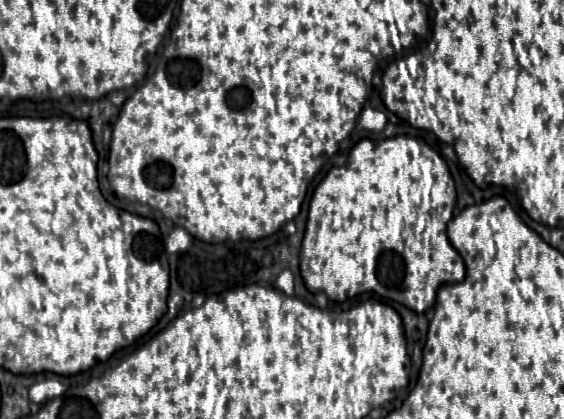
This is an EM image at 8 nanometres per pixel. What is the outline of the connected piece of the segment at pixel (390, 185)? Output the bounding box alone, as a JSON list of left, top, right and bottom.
[300,136,465,312]

